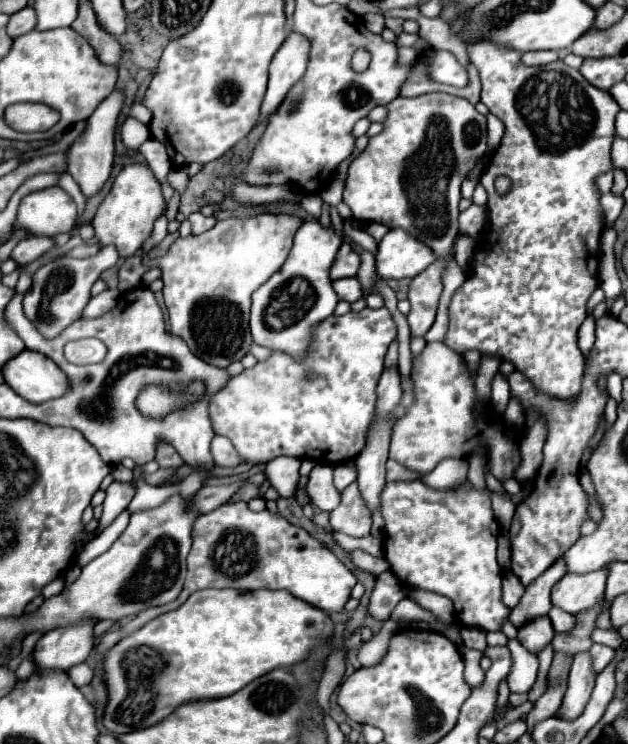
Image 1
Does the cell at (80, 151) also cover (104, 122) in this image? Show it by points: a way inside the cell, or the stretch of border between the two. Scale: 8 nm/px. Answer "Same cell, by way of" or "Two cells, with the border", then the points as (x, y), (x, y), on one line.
Same cell, by way of (95, 140)

